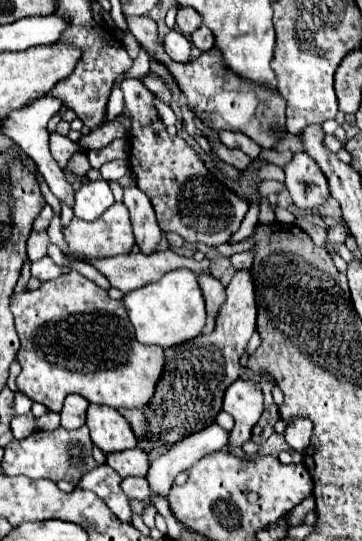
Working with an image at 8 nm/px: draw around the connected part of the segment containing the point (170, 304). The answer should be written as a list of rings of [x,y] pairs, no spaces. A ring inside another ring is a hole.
[[[189,269],[165,273],[159,281],[135,289],[123,297],[127,315],[137,331],[137,341],[143,345],[173,347],[197,337],[205,325],[205,303],[197,283],[197,275]]]

